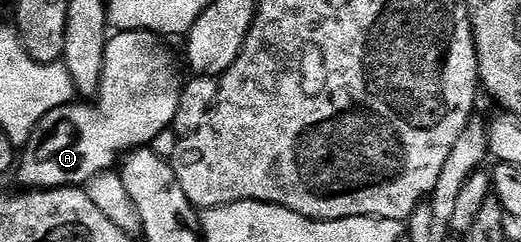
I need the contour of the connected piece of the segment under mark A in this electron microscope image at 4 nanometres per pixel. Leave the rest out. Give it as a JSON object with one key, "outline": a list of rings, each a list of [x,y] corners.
{"outline":[[[121,30],[108,37],[105,68],[97,95],[99,106],[68,104],[49,112],[39,121],[17,162],[17,175],[19,174],[19,182],[23,185],[20,187],[33,190],[60,190],[66,186],[86,187],[99,174],[110,171],[115,161],[116,165],[132,150],[150,147],[151,141],[158,134],[172,129],[183,86],[179,82],[175,58],[167,51],[163,42],[166,41],[150,30]]]}

